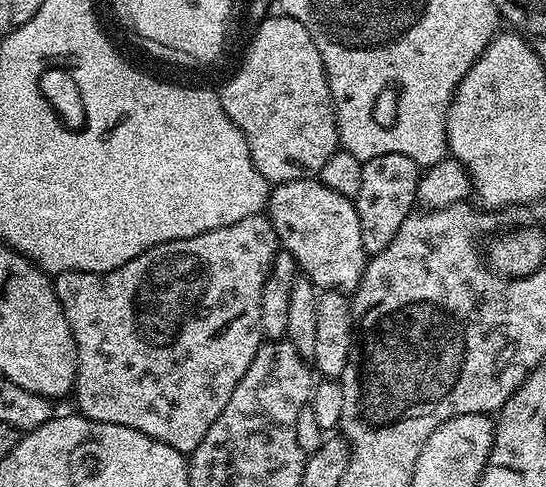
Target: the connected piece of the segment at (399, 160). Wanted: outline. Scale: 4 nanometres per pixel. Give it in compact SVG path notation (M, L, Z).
M384 153L363 162L360 193L356 193L354 208L360 217L360 238L364 240L367 256L379 255L392 245L392 237L396 237L400 225L404 225L418 203L419 178L420 168L416 161L412 161L412 157L404 157L404 153Z

